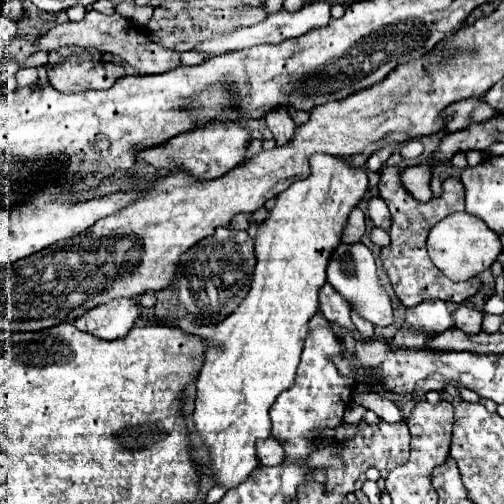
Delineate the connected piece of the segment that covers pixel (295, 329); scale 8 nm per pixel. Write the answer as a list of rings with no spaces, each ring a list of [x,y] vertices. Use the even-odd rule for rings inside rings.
[[[313,154],[309,158],[311,174],[299,182],[293,182],[287,190],[275,196],[275,204],[269,210],[267,218],[259,224],[255,238],[255,272],[247,298],[241,306],[217,326],[197,326],[189,328],[191,334],[197,334],[205,342],[215,342],[205,348],[205,362],[197,380],[197,400],[193,422],[203,438],[205,448],[211,454],[213,478],[225,490],[237,488],[247,480],[253,470],[259,466],[255,454],[255,442],[271,436],[269,408],[277,396],[287,390],[295,380],[295,370],[303,350],[303,336],[307,336],[307,322],[319,310],[317,292],[325,284],[325,268],[331,252],[341,242],[341,230],[347,222],[349,212],[365,196],[369,180],[363,166],[353,166],[351,160],[343,156]]]

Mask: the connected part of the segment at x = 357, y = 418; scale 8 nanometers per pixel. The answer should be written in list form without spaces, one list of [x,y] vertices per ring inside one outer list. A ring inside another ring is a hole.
[[[355,405],[347,407],[344,416],[343,423],[344,424],[358,424],[364,417],[367,409],[361,405]]]

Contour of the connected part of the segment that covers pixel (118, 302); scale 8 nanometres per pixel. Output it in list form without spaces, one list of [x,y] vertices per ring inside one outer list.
[[[115,298],[107,304],[99,304],[75,320],[75,326],[103,340],[117,340],[127,336],[141,316],[139,304],[131,298]]]

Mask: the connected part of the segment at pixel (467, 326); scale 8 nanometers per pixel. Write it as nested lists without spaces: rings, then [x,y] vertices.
[[[459,306],[453,312],[455,318],[455,328],[467,332],[467,334],[477,334],[481,330],[481,322],[483,322],[483,312],[469,308],[469,306]]]

